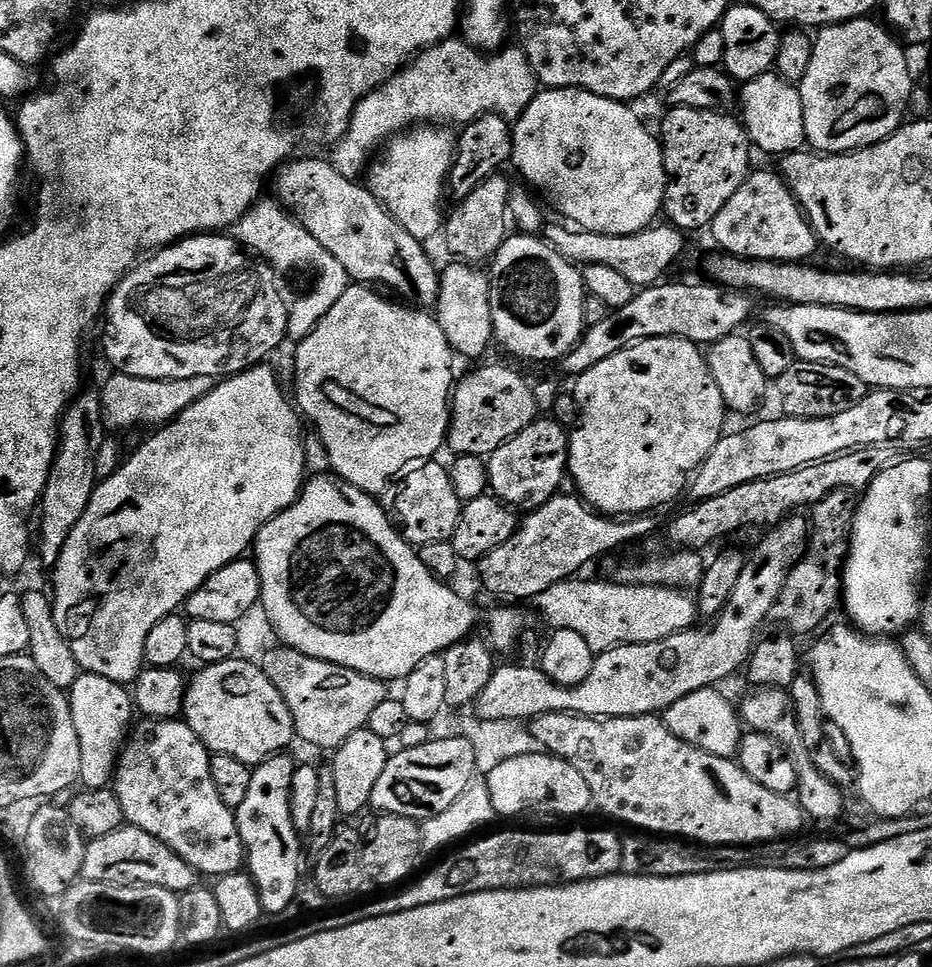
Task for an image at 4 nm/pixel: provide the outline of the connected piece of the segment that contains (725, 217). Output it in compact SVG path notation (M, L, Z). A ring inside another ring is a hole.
M749 171L746 182L738 186L730 202L713 218L710 233L716 239L715 247L746 260L811 261L818 249L816 232L804 217L796 195L789 190L783 175L756 171Z

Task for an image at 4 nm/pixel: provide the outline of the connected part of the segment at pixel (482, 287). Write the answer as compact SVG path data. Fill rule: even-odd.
M448 262L452 264L448 264L445 268L442 268L440 272L440 293L438 294L438 298L436 299L436 307L434 309L434 315L436 317L436 321L438 322L438 326L442 326L442 334L446 334L446 342L450 347L452 347L453 353L457 357L465 356L468 360L476 360L479 356L484 356L488 352L488 347L493 347L494 344L494 333L492 330L492 315L490 314L490 286L492 285L489 273L487 271L481 270L479 267L473 266L467 262Z

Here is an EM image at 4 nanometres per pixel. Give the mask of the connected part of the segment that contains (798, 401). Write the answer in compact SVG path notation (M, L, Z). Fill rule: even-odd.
M799 361L786 374L775 377L774 392L780 395L783 415L794 418L834 418L834 414L842 414L842 410L850 410L850 406L858 406L862 398L866 398L870 386L858 378L858 374L850 374L850 370L842 370L842 366L833 364L815 364Z

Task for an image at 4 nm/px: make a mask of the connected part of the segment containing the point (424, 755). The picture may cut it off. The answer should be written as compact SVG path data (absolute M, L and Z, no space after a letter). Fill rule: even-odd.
M462 737L445 741L430 739L427 744L414 749L400 750L389 755L386 770L382 778L374 785L374 794L370 794L370 805L377 813L386 816L401 816L421 822L434 818L462 795L462 790L470 786L477 775L474 749L470 742Z

